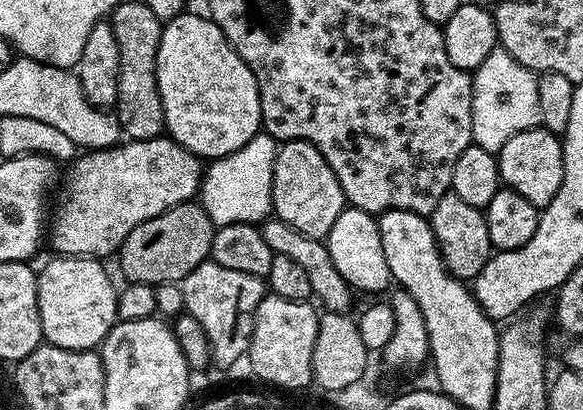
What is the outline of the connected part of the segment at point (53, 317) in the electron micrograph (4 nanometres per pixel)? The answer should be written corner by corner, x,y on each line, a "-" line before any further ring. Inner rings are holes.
55,256
52,259
52,262
45,263
43,271
40,269
37,274
37,300
43,337
50,345
66,350
95,350
117,321
117,286
111,283
100,259
86,256

